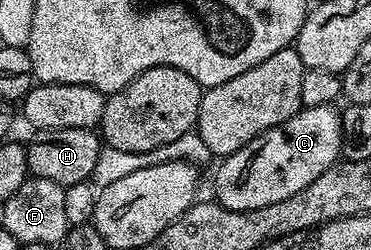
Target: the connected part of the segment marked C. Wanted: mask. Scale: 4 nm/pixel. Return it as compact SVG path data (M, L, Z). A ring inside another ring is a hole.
M336 106L302 107L287 121L277 127L267 129L259 137L255 137L243 149L224 156L220 160L221 168L217 171L217 180L213 187L217 190L216 202L227 209L250 211L263 209L263 205L275 205L275 201L287 201L295 197L299 189L307 189L315 177L327 173L334 163L341 159L341 111Z

